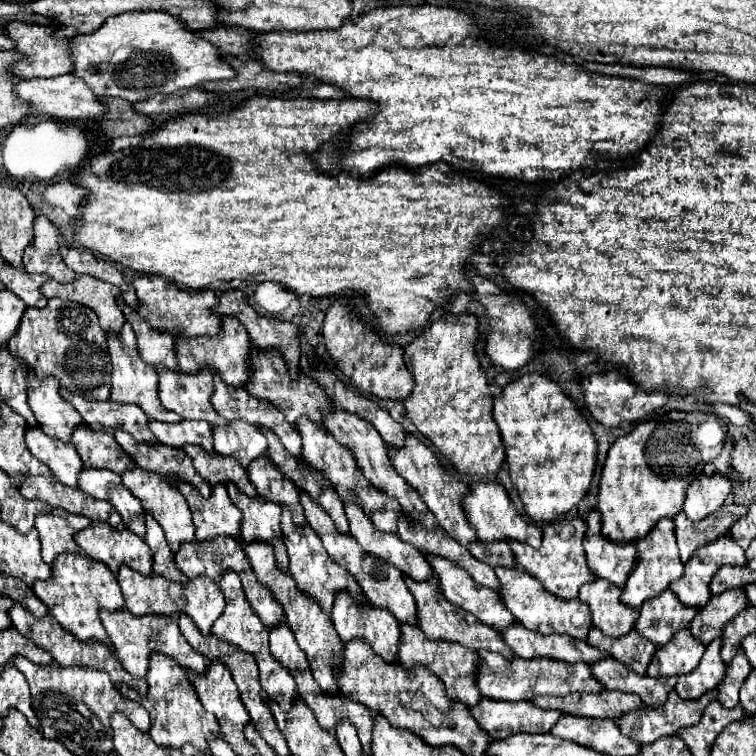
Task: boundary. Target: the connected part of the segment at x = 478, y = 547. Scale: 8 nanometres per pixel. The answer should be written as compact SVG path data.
M473 542L473 544L469 544L467 550L477 560L487 562L493 568L497 568L497 566L509 566L509 568L513 568L517 564L509 544L481 544L481 542Z

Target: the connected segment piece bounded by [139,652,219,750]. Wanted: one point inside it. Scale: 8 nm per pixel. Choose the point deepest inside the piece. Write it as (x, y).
(177, 717)

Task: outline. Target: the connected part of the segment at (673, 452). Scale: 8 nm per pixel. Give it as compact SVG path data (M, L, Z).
M667 412L667 420L649 420L641 422L631 434L621 436L607 454L603 472L601 472L601 486L599 486L599 512L603 516L603 536L613 542L639 542L647 536L647 532L657 524L661 518L675 518L681 512L685 500L685 488L701 476L707 462L711 462L721 452L719 446L701 446L697 440L697 430L703 422L713 420L713 414L705 412Z

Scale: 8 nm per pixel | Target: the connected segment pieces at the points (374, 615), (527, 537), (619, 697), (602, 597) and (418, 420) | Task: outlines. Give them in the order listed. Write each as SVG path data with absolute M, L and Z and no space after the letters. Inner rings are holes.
M341 592L341 596L337 596L337 600L333 602L331 620L335 624L335 630L341 638L341 642L349 642L353 638L363 638L365 642L371 644L371 648L377 652L377 656L381 656L385 662L397 662L397 646L401 640L401 632L399 632L399 624L393 618L393 614L389 614L381 608L373 608L371 604L365 604L359 610L357 600L353 600L353 596L349 596L349 592Z
M477 482L469 486L469 494L463 498L463 512L469 524L475 528L481 542L497 542L497 540L519 540L527 542L533 548L541 546L541 528L529 524L519 516L513 502L507 496L507 490L497 482Z
M597 692L597 694L567 694L567 696L537 696L531 700L539 708L555 708L563 714L587 716L587 718L611 718L617 720L629 708L639 708L643 702L637 694L625 692Z
M597 578L589 584L583 584L579 590L579 600L589 606L593 626L613 638L633 630L633 624L639 616L635 608L629 608L621 602L621 588L609 580Z
M443 314L437 322L433 322L425 332L422 332L407 348L405 348L405 364L415 378L413 392L405 398L407 418L417 426L417 430L429 438L437 450L441 450L453 466L463 474L491 474L497 472L505 460L505 446L499 434L499 428L491 416L493 396L489 394L487 376L477 358L477 344L479 338L479 322L473 314L453 316Z

